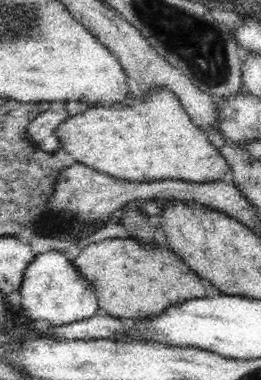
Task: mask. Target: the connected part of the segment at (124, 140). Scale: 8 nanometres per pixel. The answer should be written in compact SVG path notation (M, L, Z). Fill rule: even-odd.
M166 86L166 89L150 91L144 101L132 99L126 107L88 107L84 113L69 113L66 105L53 105L32 119L26 133L38 149L50 153L62 148L72 155L74 161L84 162L102 173L125 178L126 181L160 181L166 178L192 182L220 181L229 169L228 162L220 150L216 151L208 143L206 133L200 128L204 126L194 124L180 98Z

